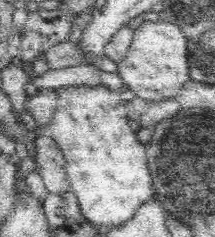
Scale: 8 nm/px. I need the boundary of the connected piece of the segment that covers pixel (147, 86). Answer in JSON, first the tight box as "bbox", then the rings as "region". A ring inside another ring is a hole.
{"bbox":[117,20,190,100],"region":[[[143,20],[133,30],[133,41],[126,58],[117,66],[117,71],[138,97],[146,100],[169,99],[176,96],[190,78],[188,53],[189,40],[176,23]]]}

